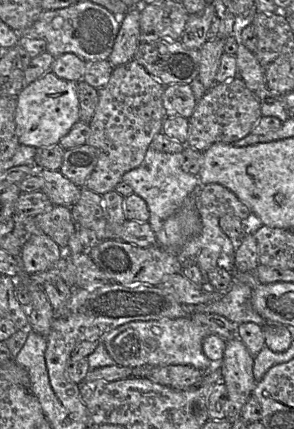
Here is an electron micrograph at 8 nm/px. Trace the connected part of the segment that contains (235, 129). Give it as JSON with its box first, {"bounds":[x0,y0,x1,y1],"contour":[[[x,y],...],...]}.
{"bounds":[185,76,261,151],"contour":[[[239,76],[216,82],[198,101],[193,114],[188,118],[188,137],[185,145],[205,151],[214,143],[232,144],[251,134],[261,114],[261,102]]]}

